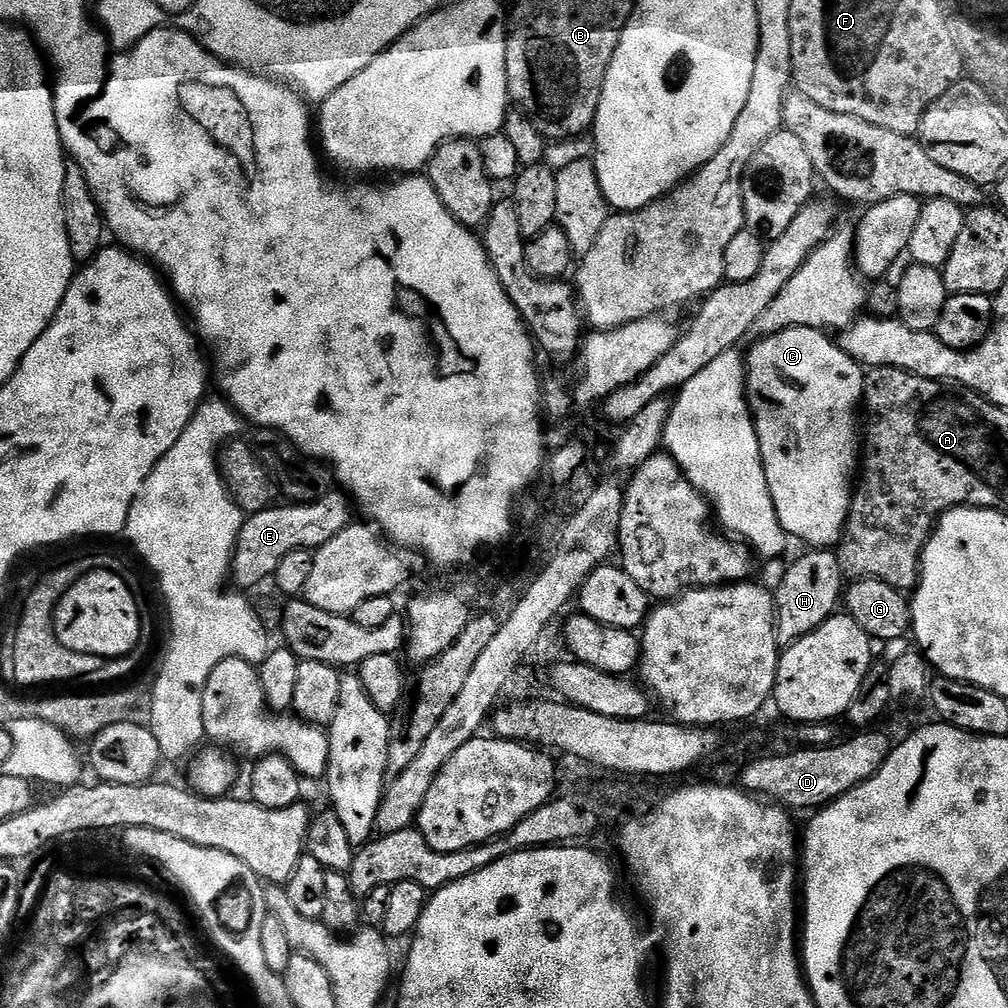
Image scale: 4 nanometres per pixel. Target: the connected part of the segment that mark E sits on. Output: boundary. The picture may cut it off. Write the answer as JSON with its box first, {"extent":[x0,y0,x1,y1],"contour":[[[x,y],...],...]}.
{"extent":[230,490,354,589],"contour":[[[333,490],[309,504],[285,503],[285,508],[270,506],[258,514],[248,516],[236,539],[236,548],[232,551],[232,567],[230,580],[237,589],[256,588],[263,580],[271,581],[278,570],[278,562],[290,554],[290,550],[307,548],[315,550],[334,534],[346,530],[346,526],[353,523],[354,504],[343,491]]]}

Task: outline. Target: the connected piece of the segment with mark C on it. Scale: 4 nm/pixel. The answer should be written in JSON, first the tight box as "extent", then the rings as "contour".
{"extent":[744,328,865,550],"contour":[[[787,328],[773,336],[757,339],[756,360],[749,359],[744,374],[744,390],[748,398],[748,409],[752,412],[752,421],[758,434],[760,453],[764,459],[766,482],[770,486],[770,498],[774,502],[774,510],[778,514],[778,522],[793,541],[801,540],[816,550],[828,550],[839,545],[842,540],[844,523],[848,521],[848,507],[852,505],[854,477],[858,472],[858,461],[862,456],[862,432],[856,429],[856,411],[859,413],[864,399],[865,369],[855,360],[851,360],[841,350],[839,343],[832,340],[820,328]]]}

